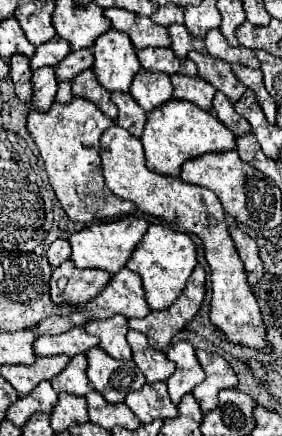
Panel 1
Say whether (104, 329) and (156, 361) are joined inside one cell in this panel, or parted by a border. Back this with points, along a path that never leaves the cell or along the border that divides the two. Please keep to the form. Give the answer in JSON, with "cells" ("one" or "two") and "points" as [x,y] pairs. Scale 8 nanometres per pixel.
{"cells":"two","points":[[129,329],[129,332],[127,333],[127,339],[132,351],[132,359]]}

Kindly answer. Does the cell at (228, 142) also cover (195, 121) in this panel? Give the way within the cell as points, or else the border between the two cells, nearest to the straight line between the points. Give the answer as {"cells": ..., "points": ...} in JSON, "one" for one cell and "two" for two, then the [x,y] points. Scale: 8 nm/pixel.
{"cells":"one","points":[[215,134]]}

